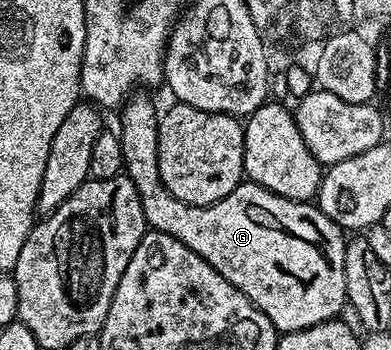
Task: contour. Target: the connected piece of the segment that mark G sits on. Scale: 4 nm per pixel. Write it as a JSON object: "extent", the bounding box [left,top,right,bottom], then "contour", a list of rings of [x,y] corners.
{"extent":[118,90,348,333],"contour":[[[140,90],[128,97],[119,109],[120,128],[118,135],[122,142],[122,158],[124,172],[134,182],[138,190],[138,198],[142,202],[144,223],[153,232],[170,234],[170,238],[178,238],[194,254],[198,254],[226,282],[235,286],[251,304],[256,305],[270,318],[277,333],[293,332],[310,326],[318,326],[327,320],[335,320],[346,308],[348,291],[346,290],[346,270],[344,269],[345,233],[326,214],[322,214],[319,206],[312,202],[291,200],[282,197],[251,182],[242,182],[231,192],[213,204],[194,206],[174,198],[160,177],[158,170],[158,126],[160,116],[147,96],[147,91]]]}

